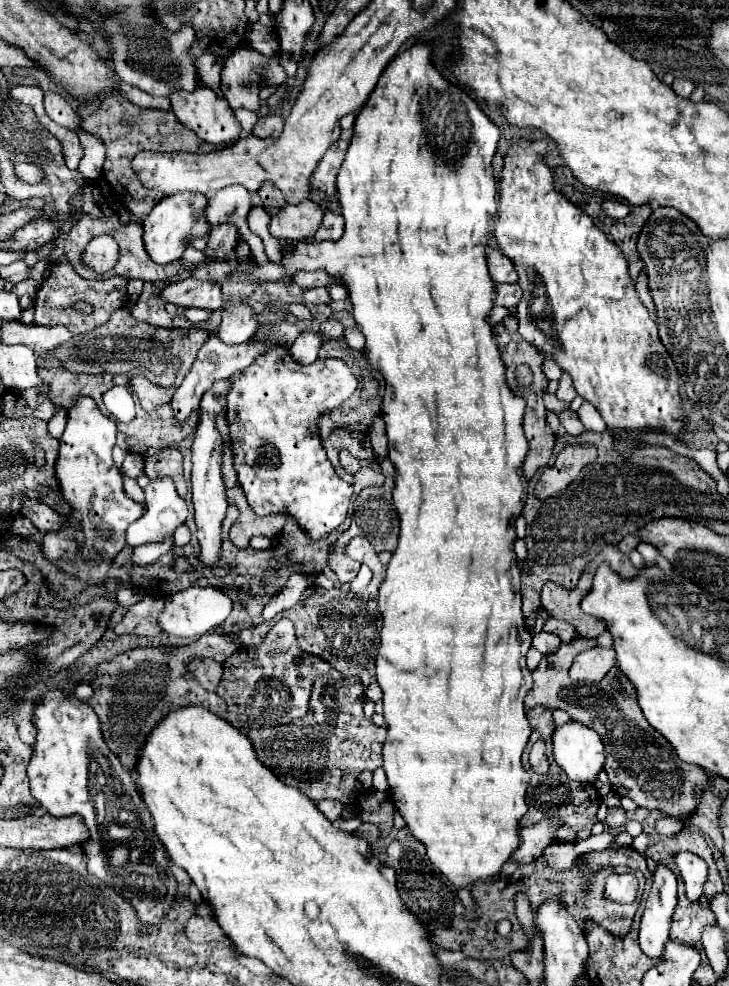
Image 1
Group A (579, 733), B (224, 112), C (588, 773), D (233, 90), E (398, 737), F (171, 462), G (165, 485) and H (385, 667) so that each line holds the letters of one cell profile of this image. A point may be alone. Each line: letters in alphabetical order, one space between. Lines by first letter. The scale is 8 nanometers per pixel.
A C
B
D
E H
F
G

